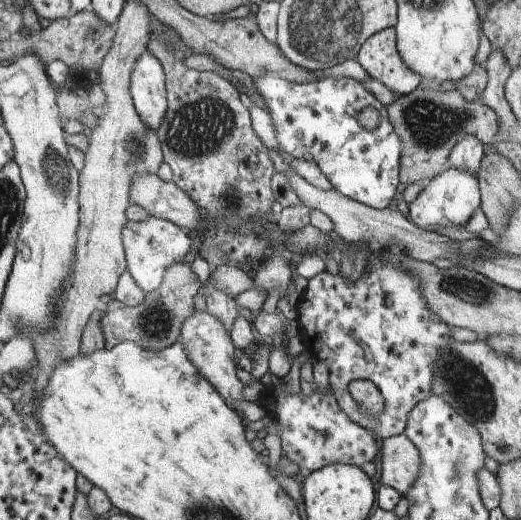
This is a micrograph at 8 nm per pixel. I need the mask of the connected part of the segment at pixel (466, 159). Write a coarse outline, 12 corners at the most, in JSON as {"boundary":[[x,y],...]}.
{"boundary":[[474,135],[457,141],[447,166],[477,177],[485,146]]}

